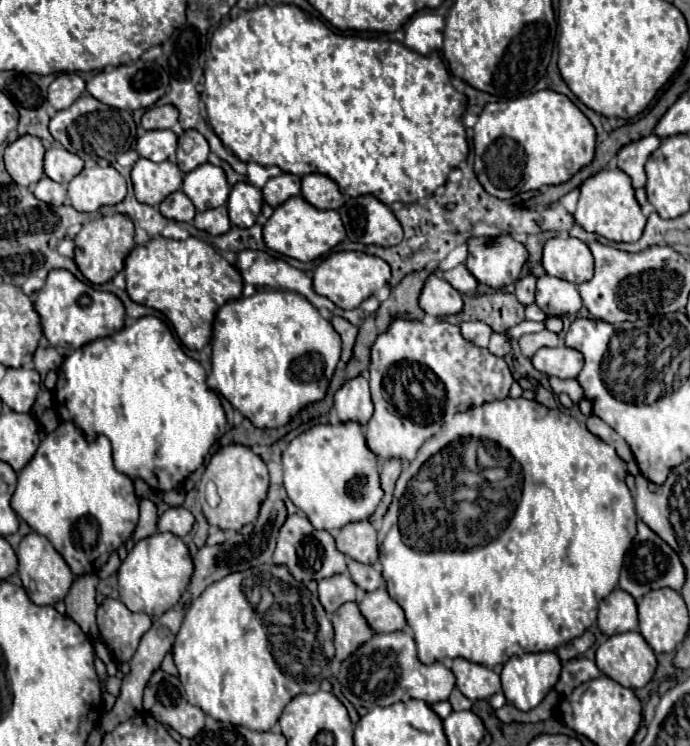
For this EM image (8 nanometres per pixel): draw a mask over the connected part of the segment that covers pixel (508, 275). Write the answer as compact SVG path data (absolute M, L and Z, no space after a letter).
M500 235L494 241L490 237L468 239L466 267L480 283L492 289L516 283L526 259L528 251L524 245L510 235Z

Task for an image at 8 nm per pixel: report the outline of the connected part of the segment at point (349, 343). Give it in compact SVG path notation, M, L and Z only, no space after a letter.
M332 317L332 327L342 337L342 359L340 361L346 365L352 357L352 347L354 347L354 341L356 341L358 327L354 327L350 321L346 321L342 317Z

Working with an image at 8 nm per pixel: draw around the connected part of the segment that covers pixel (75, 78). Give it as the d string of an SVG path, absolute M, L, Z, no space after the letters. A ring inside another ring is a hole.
M62 73L52 81L52 85L48 89L48 101L56 109L68 109L76 99L82 97L84 91L86 91L86 83L82 81L80 75Z

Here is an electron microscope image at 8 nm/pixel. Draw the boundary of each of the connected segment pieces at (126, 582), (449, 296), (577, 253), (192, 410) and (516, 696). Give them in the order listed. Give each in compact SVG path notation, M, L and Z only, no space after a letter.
M154 533L144 541L136 543L128 557L118 569L118 591L120 601L136 613L146 613L150 617L162 615L176 607L182 593L186 591L192 577L192 557L184 541L172 533Z
M430 275L420 293L420 307L428 315L436 319L444 319L448 315L462 313L464 299L456 289L452 289L452 285L448 285L448 281L444 281L438 275Z
M554 237L544 245L542 265L548 275L570 281L584 283L592 279L594 259L586 243L574 237Z
M142 317L142 319L138 319L134 325L124 327L124 329L120 329L120 331L108 335L108 337L90 341L90 343L86 343L84 347L76 349L72 355L68 355L68 357L64 359L64 363L60 365L60 369L58 369L58 381L56 381L56 389L54 389L54 409L58 411L60 419L74 423L74 425L84 433L84 437L86 437L88 443L94 443L98 435L108 437L110 443L112 443L116 469L118 469L120 473L128 475L132 481L142 479L142 481L146 481L152 489L162 491L162 493L172 491L172 489L180 489L180 487L184 485L186 477L188 477L190 473L194 473L194 471L204 463L204 459L206 459L206 455L210 453L212 445L226 433L226 415L224 415L220 397L218 397L216 393L212 393L212 391L206 389L206 371L202 369L202 365L200 365L198 361L194 361L192 357L188 357L188 355L182 351L182 347L180 347L180 345L176 343L176 339L174 339L170 327L168 327L164 321L160 321L158 317Z
M524 653L518 657L508 659L508 663L502 669L502 691L516 709L520 711L530 711L534 709L546 693L556 685L562 673L562 663L556 653Z

